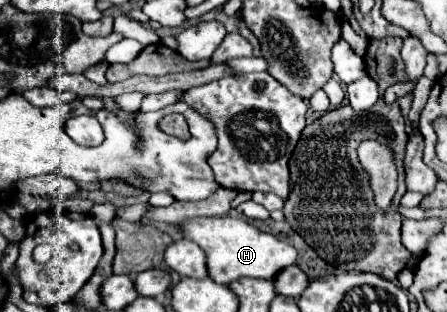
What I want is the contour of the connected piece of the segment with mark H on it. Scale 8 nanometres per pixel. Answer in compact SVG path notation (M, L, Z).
M212 216L192 218L184 222L184 236L194 240L208 258L208 274L218 284L230 284L242 276L252 278L274 278L278 272L296 262L296 248L274 238L272 234L260 232L242 218Z

